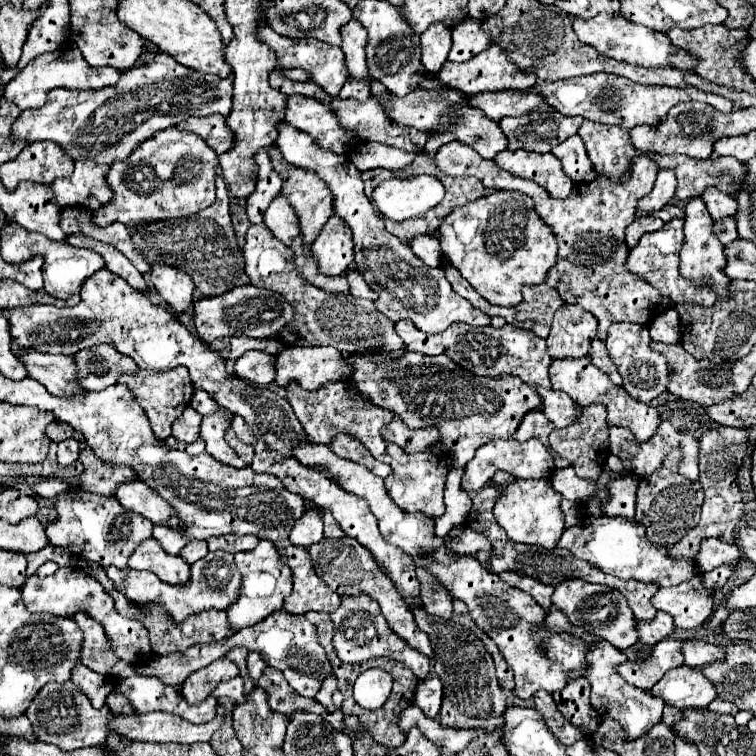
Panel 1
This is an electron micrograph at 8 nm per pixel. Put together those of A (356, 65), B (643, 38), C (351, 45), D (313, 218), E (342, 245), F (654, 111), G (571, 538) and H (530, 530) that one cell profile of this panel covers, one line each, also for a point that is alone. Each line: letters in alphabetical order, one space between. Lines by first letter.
A C
B
D
E
F
G
H

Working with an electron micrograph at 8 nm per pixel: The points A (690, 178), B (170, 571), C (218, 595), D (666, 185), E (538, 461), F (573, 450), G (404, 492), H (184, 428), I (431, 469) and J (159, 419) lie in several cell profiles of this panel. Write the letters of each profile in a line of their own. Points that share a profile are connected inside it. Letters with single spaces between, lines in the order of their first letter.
A
B
C
D
E
F
G I
H
J

